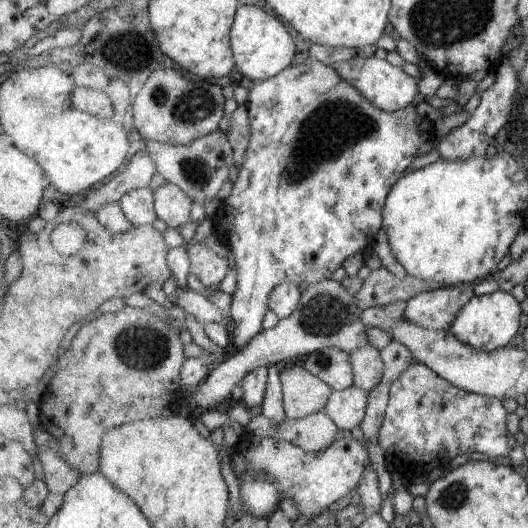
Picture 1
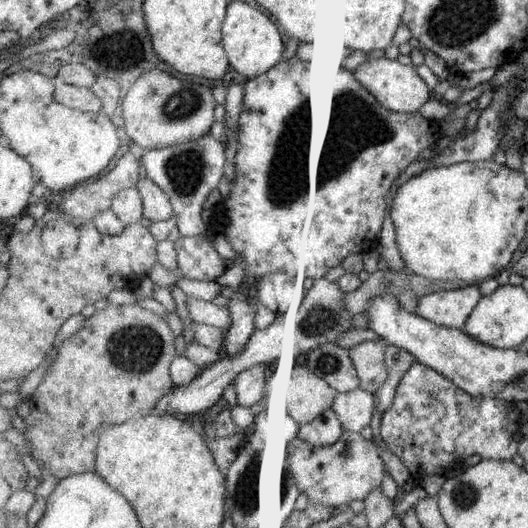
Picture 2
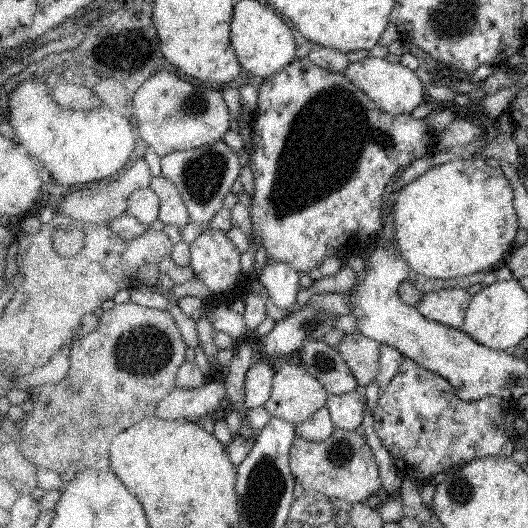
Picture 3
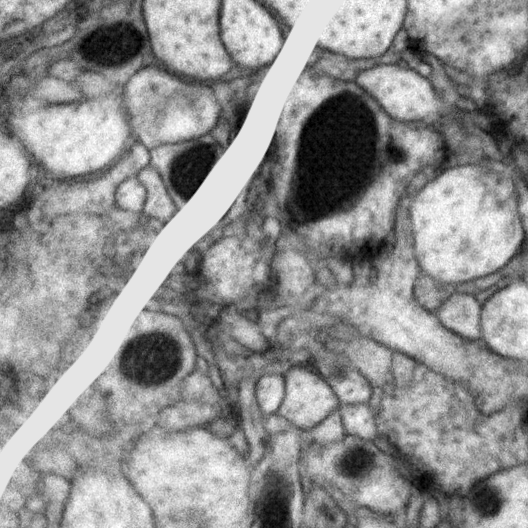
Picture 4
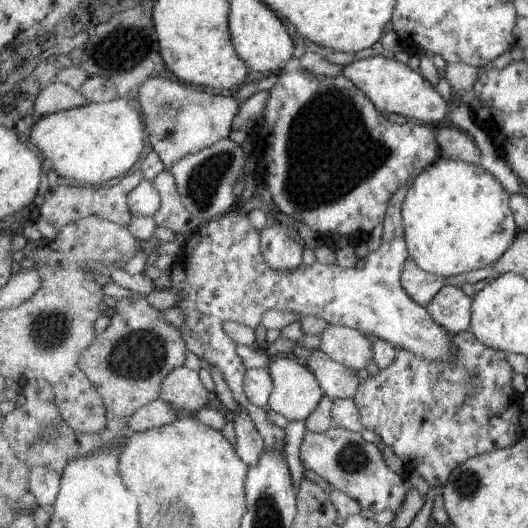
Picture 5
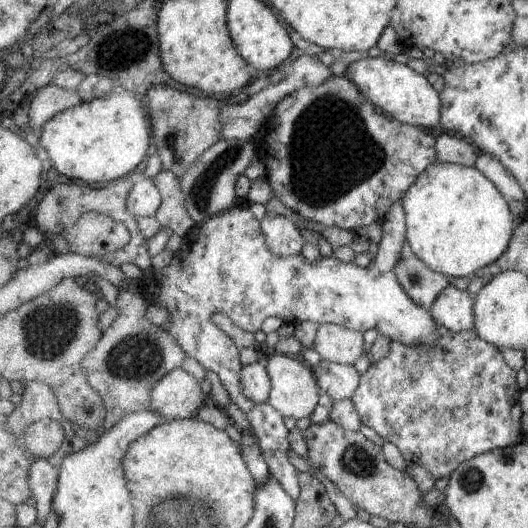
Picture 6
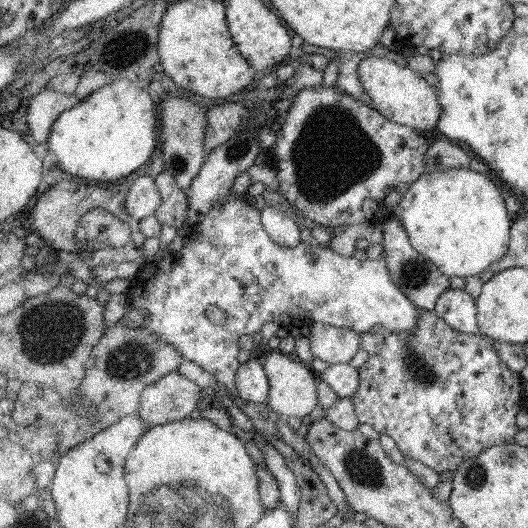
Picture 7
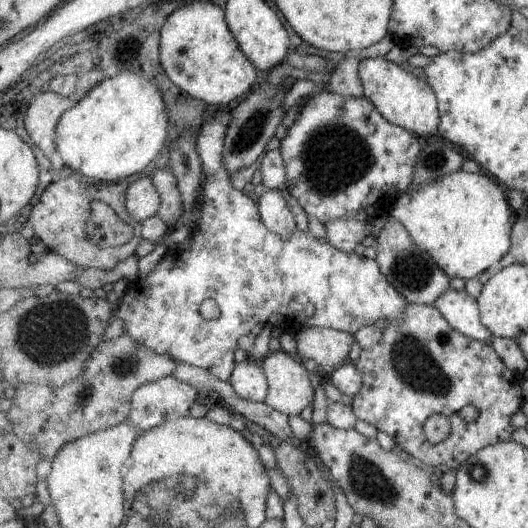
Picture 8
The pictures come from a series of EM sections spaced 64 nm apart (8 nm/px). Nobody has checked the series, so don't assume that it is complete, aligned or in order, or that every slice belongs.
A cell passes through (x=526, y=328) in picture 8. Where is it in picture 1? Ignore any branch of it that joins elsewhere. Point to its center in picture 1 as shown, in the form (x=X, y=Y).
(x=491, y=322)

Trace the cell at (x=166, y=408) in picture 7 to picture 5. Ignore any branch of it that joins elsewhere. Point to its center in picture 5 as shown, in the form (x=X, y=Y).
(x=185, y=390)

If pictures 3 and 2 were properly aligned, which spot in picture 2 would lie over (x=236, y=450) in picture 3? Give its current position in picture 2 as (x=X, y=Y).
(x=227, y=449)

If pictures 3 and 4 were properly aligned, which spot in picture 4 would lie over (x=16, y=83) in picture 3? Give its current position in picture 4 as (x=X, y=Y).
(x=6, y=77)

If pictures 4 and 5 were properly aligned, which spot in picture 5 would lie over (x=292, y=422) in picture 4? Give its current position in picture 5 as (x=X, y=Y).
(x=281, y=416)

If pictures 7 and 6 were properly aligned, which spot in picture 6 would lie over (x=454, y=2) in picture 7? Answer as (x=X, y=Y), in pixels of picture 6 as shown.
(x=454, y=2)

